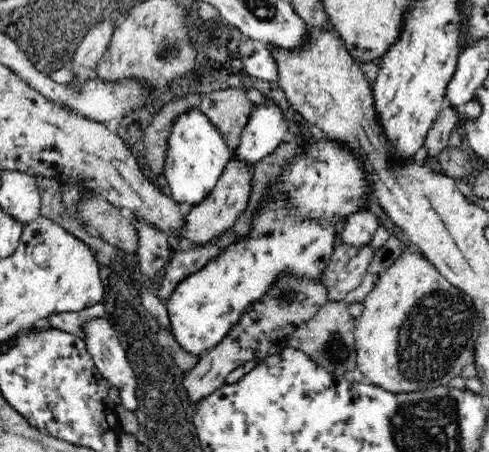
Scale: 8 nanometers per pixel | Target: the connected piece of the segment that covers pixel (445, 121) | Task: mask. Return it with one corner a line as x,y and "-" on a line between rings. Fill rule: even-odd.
446,105
440,112
432,128
428,130
423,149
418,155
418,158
424,160
424,164
427,166
431,166
430,158
438,158
439,152
445,146
448,146
450,134
455,128
456,122
458,122
459,113
452,106

